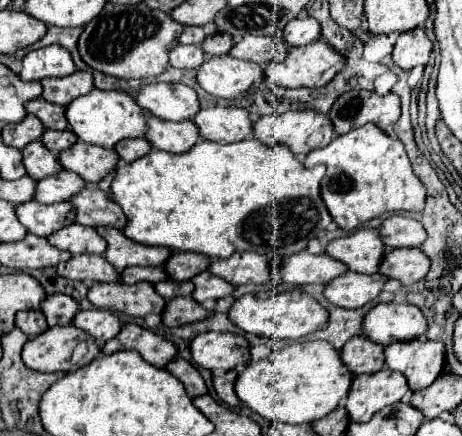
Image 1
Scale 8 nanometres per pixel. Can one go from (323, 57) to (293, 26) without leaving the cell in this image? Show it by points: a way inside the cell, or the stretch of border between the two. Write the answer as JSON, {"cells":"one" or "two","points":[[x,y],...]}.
{"cells":"two","points":[[287,47],[306,46],[306,44],[310,44],[310,42],[314,42],[314,40],[320,39]]}

